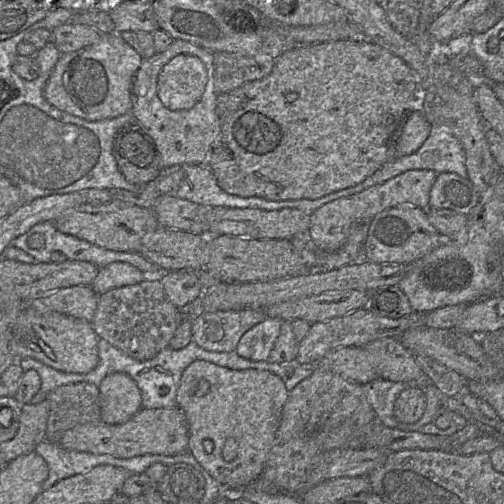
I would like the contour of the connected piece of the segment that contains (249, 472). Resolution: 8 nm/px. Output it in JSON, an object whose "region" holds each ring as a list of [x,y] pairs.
{"region":[[[197,360],[182,373],[177,390],[177,406],[185,413],[189,440],[187,451],[223,488],[242,489],[257,479],[264,468],[288,398],[284,382],[265,370],[232,370]]]}

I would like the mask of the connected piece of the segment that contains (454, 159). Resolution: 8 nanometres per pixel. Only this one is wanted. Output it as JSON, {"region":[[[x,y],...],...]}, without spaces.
{"region":[[[431,124],[430,133],[422,146],[414,153],[402,157],[392,157],[390,158],[379,170],[377,170],[374,174],[366,178],[363,182],[353,186],[353,195],[354,191],[357,193],[377,184],[381,184],[395,176],[398,176],[409,170],[417,170],[417,169],[425,169],[432,170],[437,174],[440,173],[455,173],[463,178],[467,178],[467,168],[466,168],[466,158],[465,152],[460,141],[452,134],[452,132],[445,126],[441,126],[438,124]]]}

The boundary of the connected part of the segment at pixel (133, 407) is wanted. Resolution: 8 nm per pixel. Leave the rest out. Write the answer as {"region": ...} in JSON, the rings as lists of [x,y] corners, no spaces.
{"region":[[[127,374],[107,375],[99,386],[101,421],[116,425],[128,421],[142,408],[141,392]]]}

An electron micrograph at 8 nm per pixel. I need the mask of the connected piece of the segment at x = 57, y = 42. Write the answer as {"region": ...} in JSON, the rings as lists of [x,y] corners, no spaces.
{"region":[[[74,23],[51,30],[51,41],[60,54],[78,51],[100,41],[102,34],[93,27]]]}

